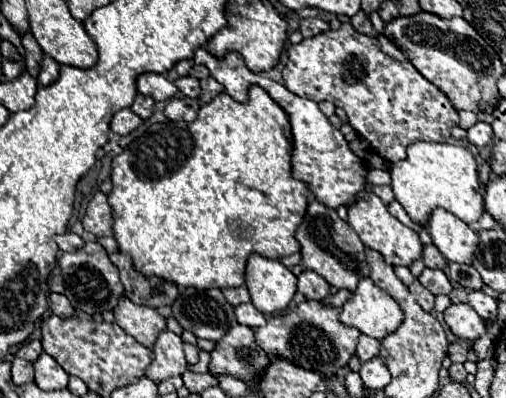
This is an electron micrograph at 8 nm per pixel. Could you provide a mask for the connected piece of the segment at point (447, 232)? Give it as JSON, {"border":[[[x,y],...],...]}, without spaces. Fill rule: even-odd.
{"border":[[[439,207],[431,211],[427,227],[433,245],[443,253],[445,259],[455,263],[471,261],[473,249],[477,249],[477,233],[471,231],[465,221]]]}

